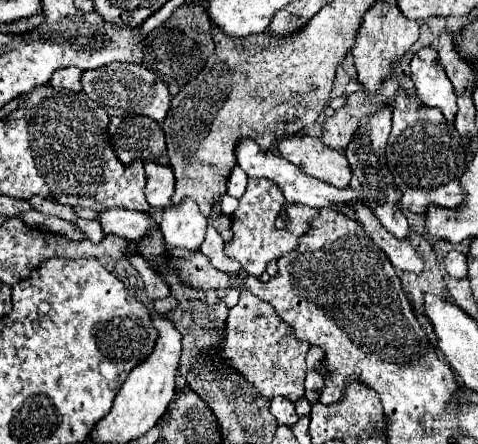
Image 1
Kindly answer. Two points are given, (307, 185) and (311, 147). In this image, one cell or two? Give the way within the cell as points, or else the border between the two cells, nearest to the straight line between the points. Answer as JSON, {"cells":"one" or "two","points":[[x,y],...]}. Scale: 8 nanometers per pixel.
{"cells":"two","points":[[280,156],[298,166],[302,172],[314,176],[318,180],[328,182],[328,184],[336,188],[347,188],[350,185]]}

